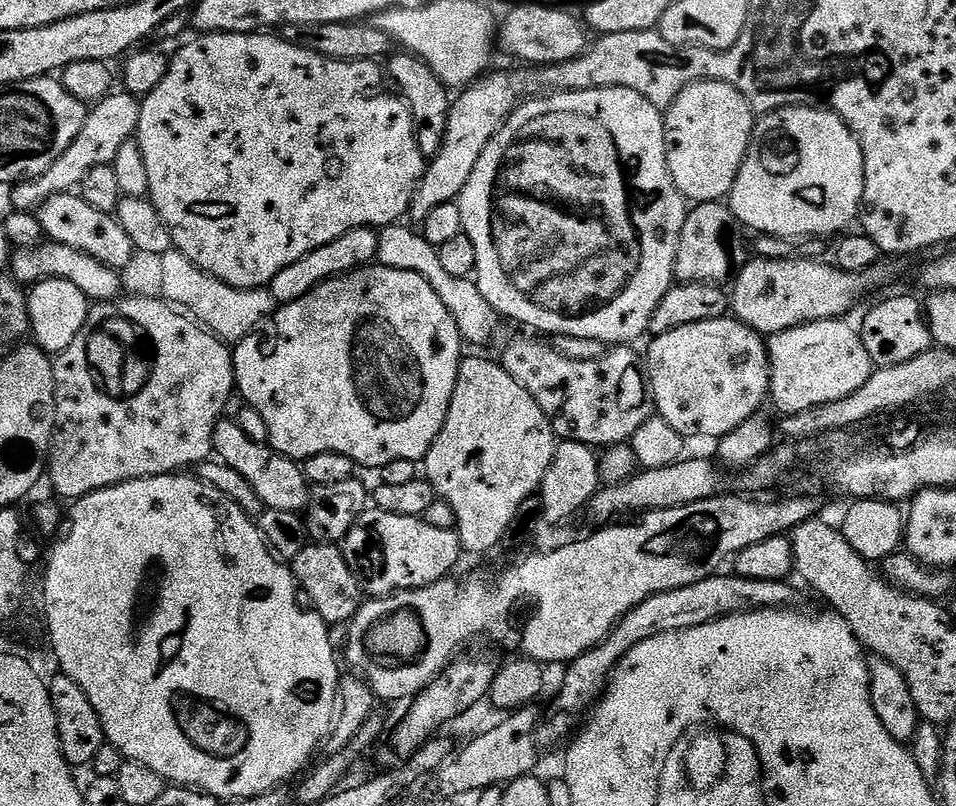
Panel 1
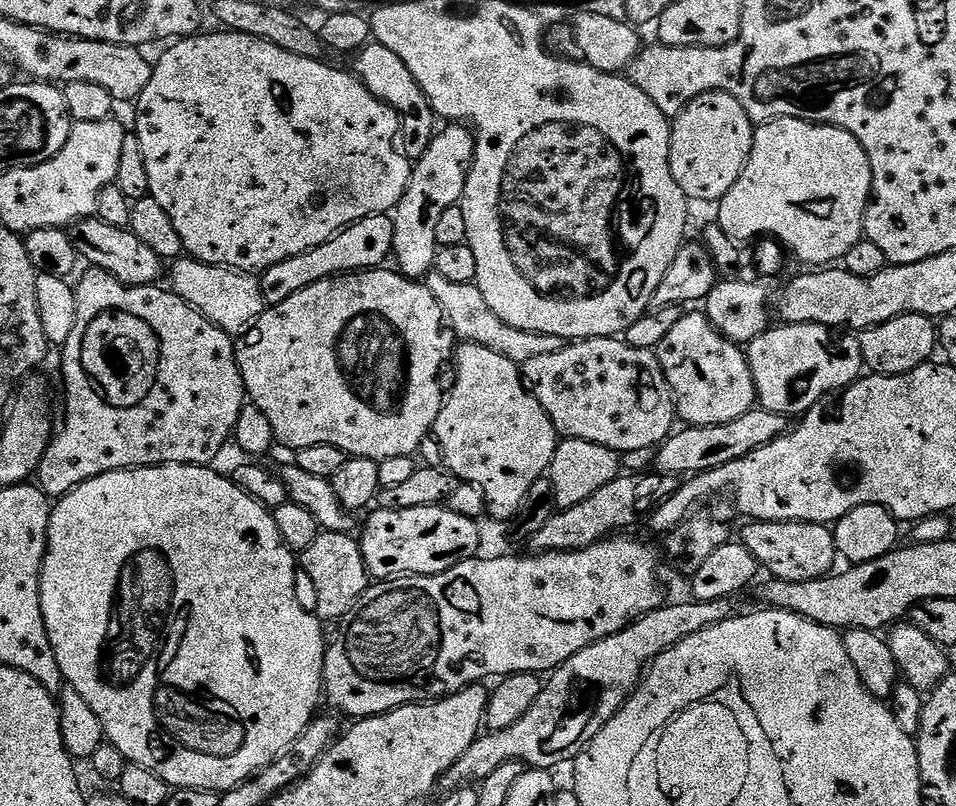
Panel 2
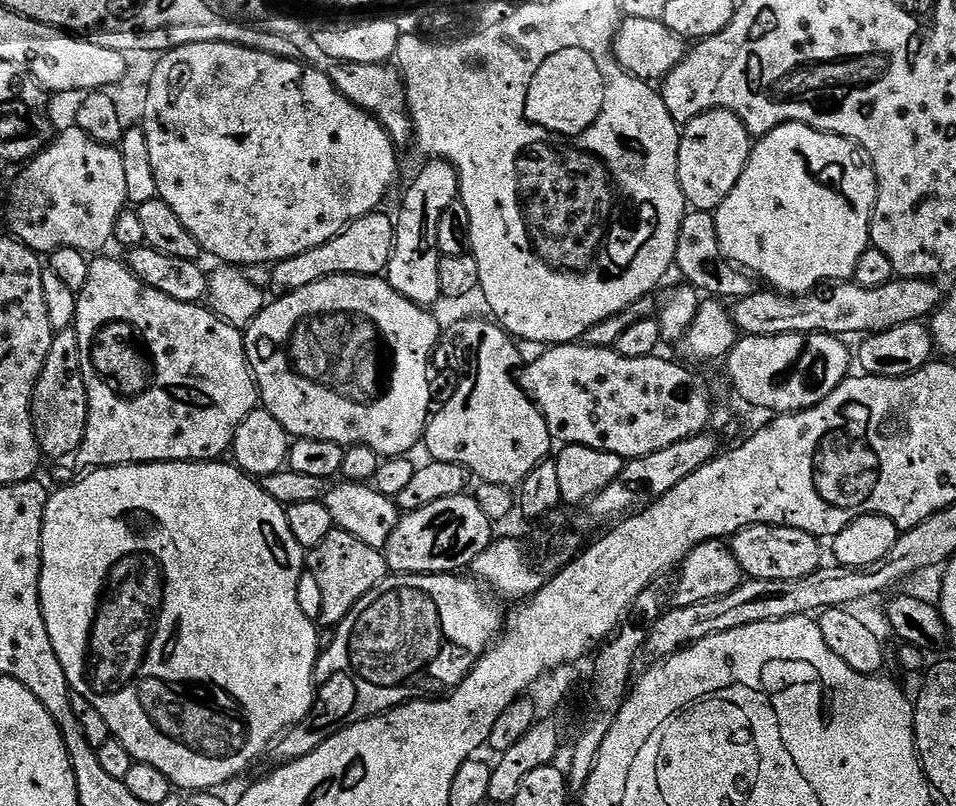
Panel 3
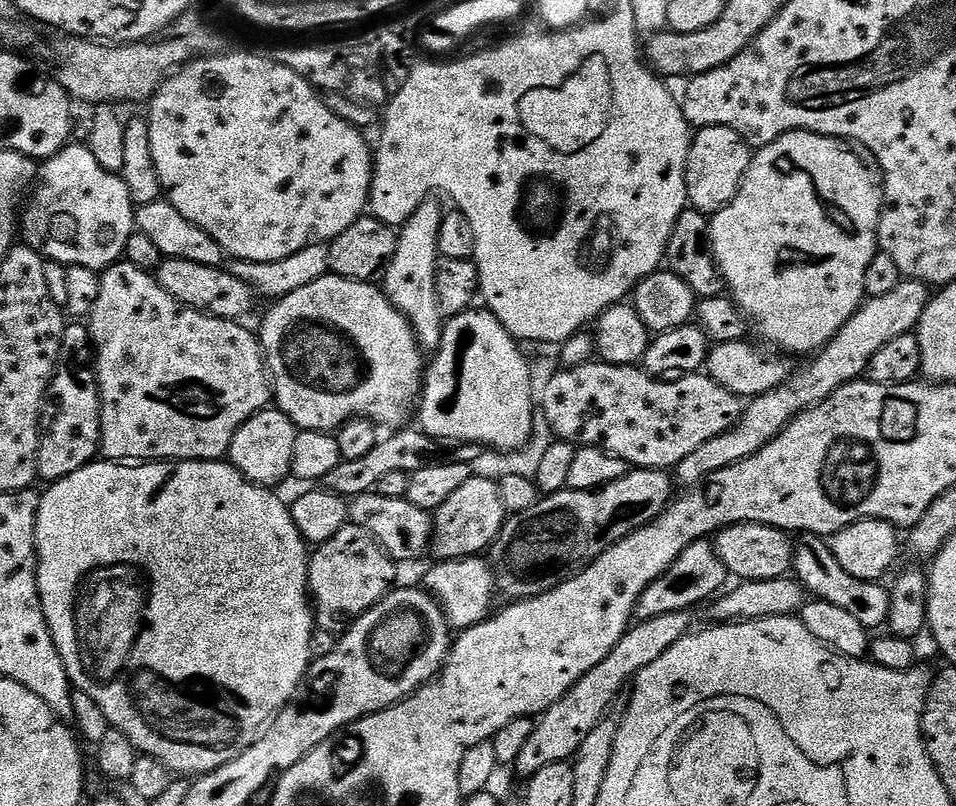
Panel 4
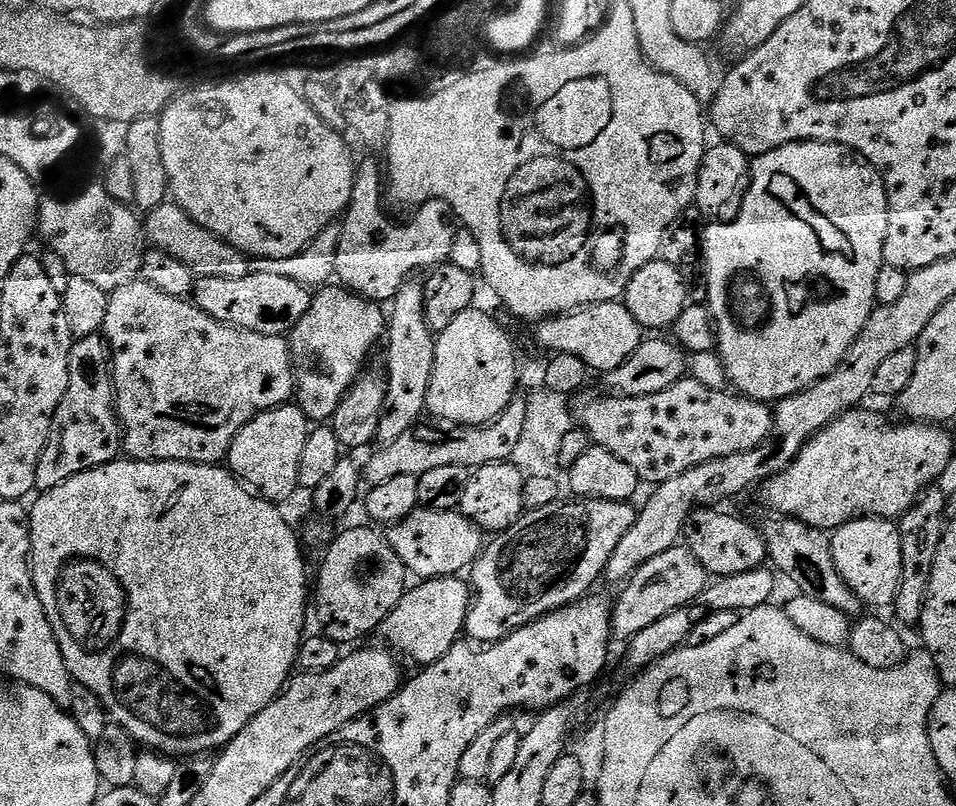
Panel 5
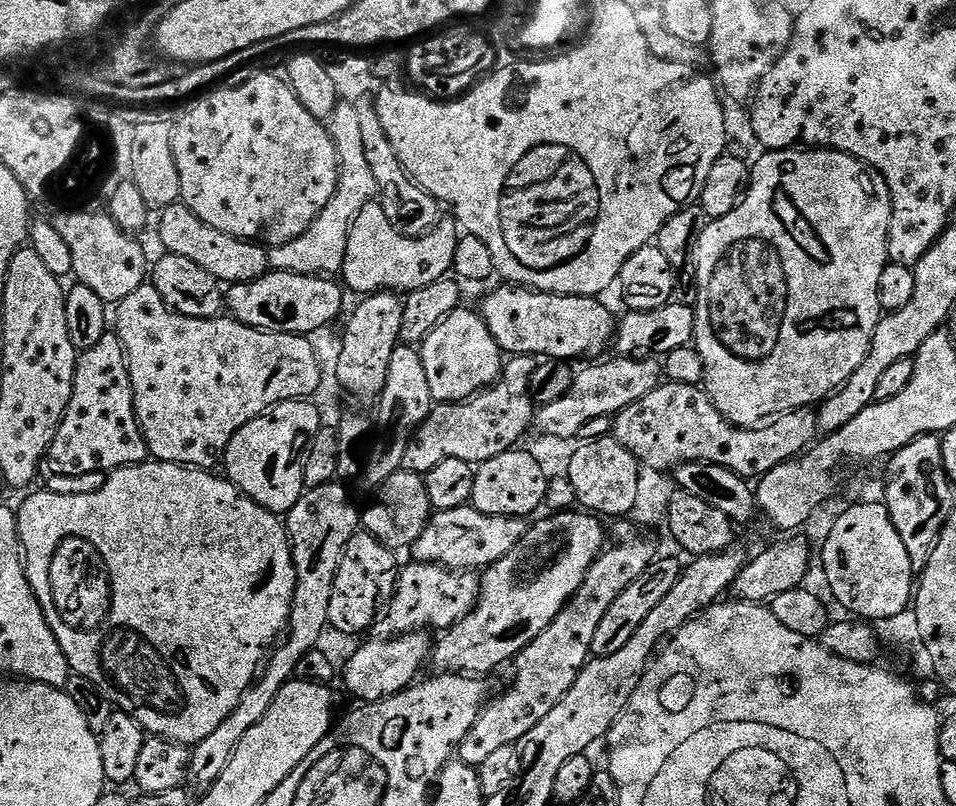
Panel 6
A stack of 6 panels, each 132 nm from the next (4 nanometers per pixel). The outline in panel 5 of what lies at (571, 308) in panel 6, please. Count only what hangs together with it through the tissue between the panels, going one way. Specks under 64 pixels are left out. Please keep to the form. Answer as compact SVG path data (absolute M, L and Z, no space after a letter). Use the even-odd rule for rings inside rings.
M607 300L606 302L594 302L593 304L584 304L580 308L574 308L571 312L558 312L555 316L547 317L535 325L536 340L544 348L549 348L549 353L557 352L574 354L574 358L582 358L582 362L593 373L601 372L607 374L614 371L622 362L638 350L642 339L642 329L640 323L630 314L630 310L620 300Z

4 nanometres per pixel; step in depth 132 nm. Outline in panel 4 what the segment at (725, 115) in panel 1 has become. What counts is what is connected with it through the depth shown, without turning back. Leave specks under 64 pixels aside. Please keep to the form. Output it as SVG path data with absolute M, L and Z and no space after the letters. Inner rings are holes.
M726 126L699 129L693 135L686 166L689 205L705 214L721 212L740 192L740 184L748 172L748 167L752 165L753 155L749 141Z

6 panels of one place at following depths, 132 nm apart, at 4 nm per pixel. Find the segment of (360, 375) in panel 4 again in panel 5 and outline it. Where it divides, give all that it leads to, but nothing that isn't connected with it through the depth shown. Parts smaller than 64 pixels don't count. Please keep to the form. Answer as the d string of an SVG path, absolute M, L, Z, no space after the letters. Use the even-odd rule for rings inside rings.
M321 287L313 295L311 306L306 310L306 314L302 314L302 318L292 327L287 337L288 349L292 352L292 374L296 377L294 400L312 422L331 421L338 402L342 402L348 389L365 371L364 359L367 358L368 351L379 340L381 343L386 332L386 312L385 309L380 309L383 307L379 303L367 300L347 287L332 287Z

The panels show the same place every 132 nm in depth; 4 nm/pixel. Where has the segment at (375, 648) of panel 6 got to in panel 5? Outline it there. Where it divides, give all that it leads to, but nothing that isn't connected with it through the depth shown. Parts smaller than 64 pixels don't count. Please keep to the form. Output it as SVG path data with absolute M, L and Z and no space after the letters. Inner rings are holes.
M460 576L420 580L405 591L398 606L394 606L392 613L380 625L379 635L384 635L383 643L399 653L405 661L408 659L420 664L416 666L433 664L442 659L461 639L473 599L474 593L469 581Z

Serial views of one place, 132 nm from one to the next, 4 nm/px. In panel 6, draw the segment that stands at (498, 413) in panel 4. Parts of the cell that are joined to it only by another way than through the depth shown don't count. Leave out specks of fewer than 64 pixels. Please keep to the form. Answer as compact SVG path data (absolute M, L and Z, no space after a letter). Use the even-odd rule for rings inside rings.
M467 306L453 310L440 324L429 331L429 336L423 340L418 348L422 358L422 366L426 366L426 379L430 381L430 394L436 402L467 402L476 395L490 387L502 375L502 353L498 342L490 334L484 317L479 311L472 312Z

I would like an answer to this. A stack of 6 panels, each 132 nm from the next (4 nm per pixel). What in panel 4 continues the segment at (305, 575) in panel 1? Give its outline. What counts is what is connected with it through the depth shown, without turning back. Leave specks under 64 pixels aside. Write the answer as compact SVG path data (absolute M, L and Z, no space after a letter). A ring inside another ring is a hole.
M350 522L342 530L338 530L338 534L330 538L330 542L319 545L311 553L308 561L308 590L314 601L315 627L335 634L343 633L351 621L373 608L383 596L392 591L397 583L396 568L397 561L384 551L384 547L365 528L359 528L357 524Z

